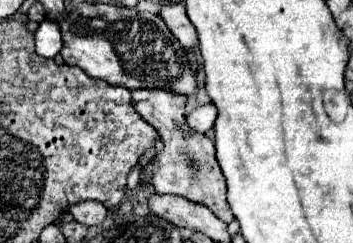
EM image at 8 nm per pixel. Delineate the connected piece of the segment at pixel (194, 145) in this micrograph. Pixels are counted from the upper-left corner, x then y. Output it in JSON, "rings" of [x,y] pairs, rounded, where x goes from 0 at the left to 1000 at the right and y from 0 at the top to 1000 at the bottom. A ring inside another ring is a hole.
{"rings":[[[380,366],[374,374],[374,432],[385,465],[425,506],[459,564],[465,613],[442,630],[431,654],[431,770],[453,802],[510,802],[538,827],[561,827],[567,844],[584,844],[618,901],[635,918],[652,918],[663,901],[646,827],[640,827],[640,745],[629,720],[629,695],[612,663],[606,588],[567,547],[550,547],[527,514],[527,399],[504,383],[482,383],[470,366]],[[448,679],[448,712],[442,712]]]}

